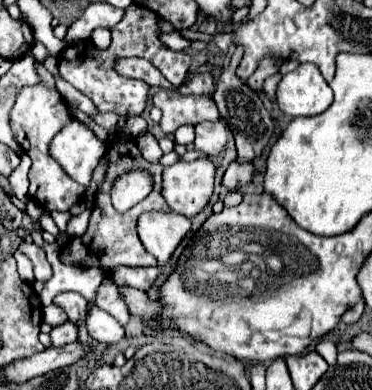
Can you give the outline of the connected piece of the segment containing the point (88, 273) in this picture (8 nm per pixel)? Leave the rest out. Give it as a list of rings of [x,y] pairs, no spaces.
[[[38,232],[30,234],[34,243],[44,249],[53,269],[52,278],[44,284],[43,290],[38,294],[41,305],[45,307],[52,304],[55,296],[67,291],[78,291],[88,302],[92,302],[103,279],[106,278],[106,273],[95,268],[67,267],[60,262],[60,247],[56,242],[46,243]]]

